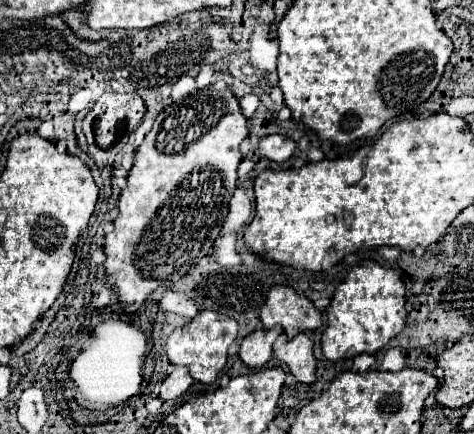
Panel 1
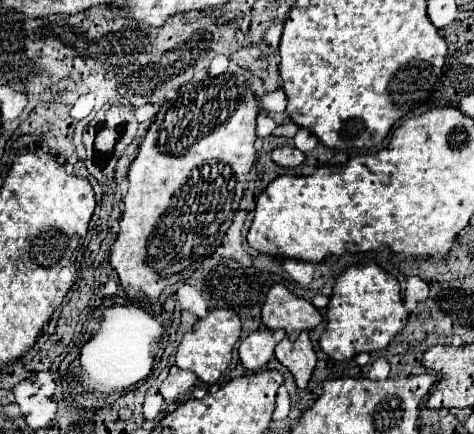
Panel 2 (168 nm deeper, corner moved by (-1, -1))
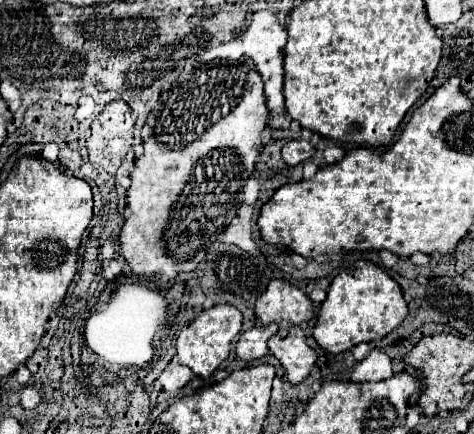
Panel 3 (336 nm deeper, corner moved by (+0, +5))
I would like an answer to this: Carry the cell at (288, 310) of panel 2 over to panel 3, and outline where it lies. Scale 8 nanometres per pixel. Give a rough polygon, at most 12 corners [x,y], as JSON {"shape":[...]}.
{"shape":[[270,280],[254,310],[280,336],[314,316],[312,300],[286,280]]}

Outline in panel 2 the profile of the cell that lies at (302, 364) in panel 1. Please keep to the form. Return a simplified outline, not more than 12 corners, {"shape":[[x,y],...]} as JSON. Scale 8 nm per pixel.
{"shape":[[307,332],[295,342],[283,338],[275,358],[293,374],[307,388],[317,364]]}

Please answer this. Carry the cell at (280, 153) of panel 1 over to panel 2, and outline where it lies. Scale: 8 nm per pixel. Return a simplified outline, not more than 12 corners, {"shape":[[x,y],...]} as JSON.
{"shape":[[293,146],[271,152],[275,164],[285,168],[301,166],[305,154]]}

